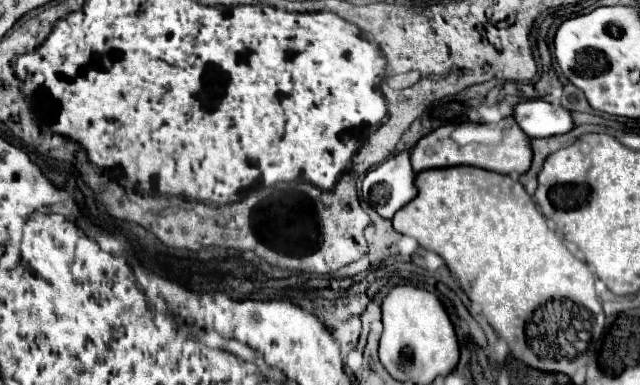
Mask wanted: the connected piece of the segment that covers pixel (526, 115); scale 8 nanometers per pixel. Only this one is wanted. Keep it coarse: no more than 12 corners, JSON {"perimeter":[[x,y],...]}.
{"perimeter":[[522,100],[512,112],[528,138],[572,130],[566,108]]}

